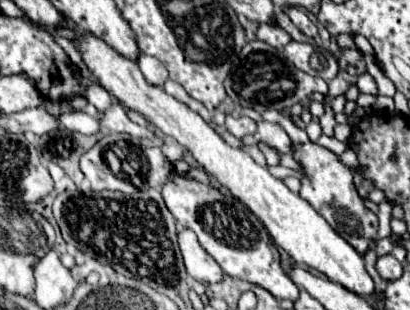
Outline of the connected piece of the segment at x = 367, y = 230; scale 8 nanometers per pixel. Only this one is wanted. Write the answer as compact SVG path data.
M295 144L293 156L301 162L305 178L301 180L301 196L331 224L331 228L343 236L359 254L367 252L369 242L375 238L379 220L377 214L367 210L353 186L353 174L343 162L319 144Z

